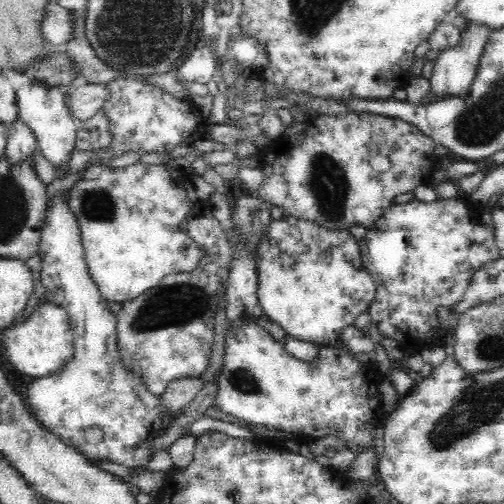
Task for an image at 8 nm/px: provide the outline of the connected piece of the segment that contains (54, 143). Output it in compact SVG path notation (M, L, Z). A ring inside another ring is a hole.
M32 79L15 90L17 114L34 133L37 148L52 167L54 180L64 180L70 174L70 159L77 140L78 123L72 120L64 102L61 86Z

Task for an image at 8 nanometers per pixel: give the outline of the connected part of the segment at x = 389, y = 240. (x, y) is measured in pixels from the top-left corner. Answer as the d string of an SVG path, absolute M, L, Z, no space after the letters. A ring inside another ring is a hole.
M440 197L440 200L432 203L414 198L405 204L395 204L359 242L362 264L376 285L374 300L367 310L370 326L378 329L382 339L396 340L406 356L421 353L428 348L431 341L439 336L440 326L444 326L442 320L438 319L438 310L452 310L456 304L460 304L474 274L484 264L500 259L495 228L486 226L481 220L472 222L472 210L474 208L470 208L468 202L458 197Z

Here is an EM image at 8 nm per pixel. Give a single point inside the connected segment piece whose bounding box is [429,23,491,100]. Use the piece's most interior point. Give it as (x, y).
(454, 70)

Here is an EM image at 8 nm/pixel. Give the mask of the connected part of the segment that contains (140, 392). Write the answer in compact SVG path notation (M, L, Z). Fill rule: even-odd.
M58 192L49 197L44 226L40 230L38 255L42 260L39 275L46 288L48 303L59 304L69 316L74 352L57 371L32 380L26 387L27 401L32 414L44 428L59 436L66 444L78 449L95 464L114 462L126 468L148 466L152 460L156 438L164 432L164 421L168 415L159 396L150 392L131 372L126 372L119 363L116 349L116 315L110 311L108 301L104 300L97 285L92 281L84 260L84 250L75 213L71 210L67 192Z

